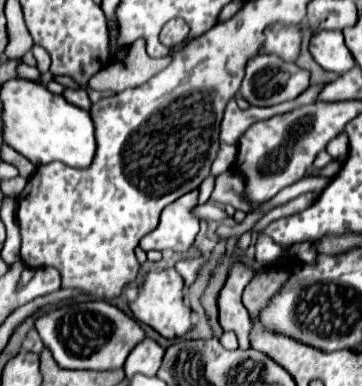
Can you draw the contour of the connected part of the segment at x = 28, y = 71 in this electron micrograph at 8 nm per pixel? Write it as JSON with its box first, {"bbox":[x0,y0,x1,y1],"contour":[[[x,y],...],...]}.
{"bbox":[17,64,41,82],"contour":[[[20,64],[20,66],[18,66],[17,72],[18,78],[40,82],[41,73],[36,67],[31,67],[26,64]]]}

